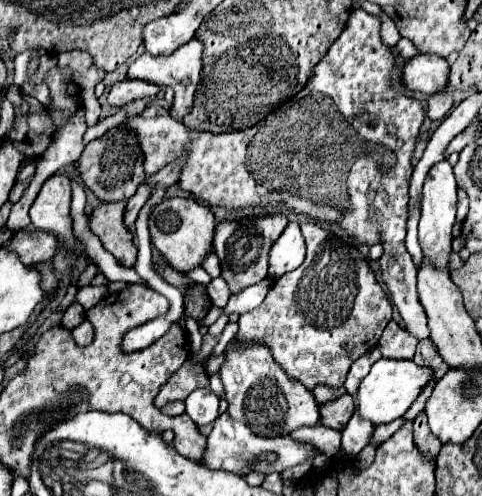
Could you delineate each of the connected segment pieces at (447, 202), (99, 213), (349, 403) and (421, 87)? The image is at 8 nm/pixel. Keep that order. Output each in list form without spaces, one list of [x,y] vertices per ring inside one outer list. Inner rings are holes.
[[[444,159],[428,171],[424,181],[422,217],[420,217],[420,245],[424,255],[434,263],[436,269],[448,271],[448,255],[452,251],[452,225],[456,221],[456,179],[452,165]]]
[[[102,203],[94,209],[90,217],[90,229],[100,237],[106,251],[124,267],[134,267],[138,249],[134,245],[132,233],[124,225],[124,205],[126,203]]]
[[[346,393],[330,403],[324,403],[320,405],[320,421],[322,425],[330,427],[330,429],[336,429],[336,431],[344,431],[346,423],[350,421],[352,413],[354,413],[354,399]]]
[[[416,55],[412,59],[406,59],[406,63],[402,65],[400,81],[408,91],[434,95],[446,87],[448,77],[450,67],[446,59],[438,55]]]

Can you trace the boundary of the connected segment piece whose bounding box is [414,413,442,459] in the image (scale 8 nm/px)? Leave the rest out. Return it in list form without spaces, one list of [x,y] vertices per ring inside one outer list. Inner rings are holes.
[[[420,413],[420,415],[414,419],[414,443],[416,443],[416,447],[422,451],[422,455],[428,457],[428,459],[436,459],[438,453],[440,453],[442,443],[430,433],[424,413]]]

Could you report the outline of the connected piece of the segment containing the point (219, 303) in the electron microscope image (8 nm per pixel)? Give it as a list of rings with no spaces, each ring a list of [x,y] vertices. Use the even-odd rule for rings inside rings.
[[[222,277],[212,279],[212,281],[210,281],[210,285],[208,285],[206,289],[208,289],[208,295],[210,295],[210,299],[212,299],[214,307],[224,309],[224,307],[226,307],[226,303],[228,303],[228,299],[230,299],[230,289],[228,289],[226,281],[224,281]]]

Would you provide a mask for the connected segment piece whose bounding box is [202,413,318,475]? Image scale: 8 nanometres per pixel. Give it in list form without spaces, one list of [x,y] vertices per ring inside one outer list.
[[[222,413],[214,421],[214,429],[208,435],[208,447],[206,447],[202,463],[210,469],[222,469],[222,471],[230,471],[236,475],[248,475],[250,471],[260,471],[264,475],[270,475],[270,473],[282,473],[284,469],[306,461],[314,453],[318,453],[318,451],[310,443],[298,443],[298,441],[290,439],[288,435],[258,437],[250,431],[248,425],[234,421],[228,413]]]

